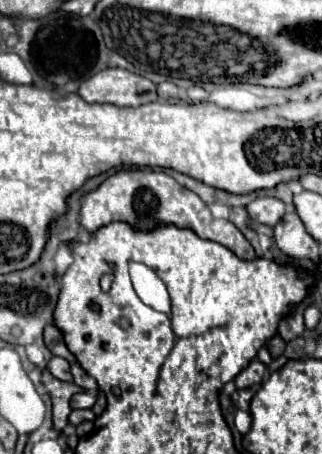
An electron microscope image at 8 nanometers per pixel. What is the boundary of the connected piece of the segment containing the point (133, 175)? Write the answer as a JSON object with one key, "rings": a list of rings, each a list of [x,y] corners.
{"rings":[[[152,169],[120,171],[120,173],[112,175],[110,179],[106,179],[94,193],[84,195],[80,223],[88,233],[96,233],[100,227],[110,225],[112,221],[128,223],[138,231],[152,231],[158,227],[158,223],[176,225],[178,229],[190,229],[202,239],[212,239],[212,241],[228,247],[240,259],[252,261],[256,257],[252,245],[248,243],[248,239],[236,225],[232,225],[230,221],[214,219],[210,215],[210,209],[206,207],[206,203],[196,193],[178,185],[164,171],[152,171]]]}

